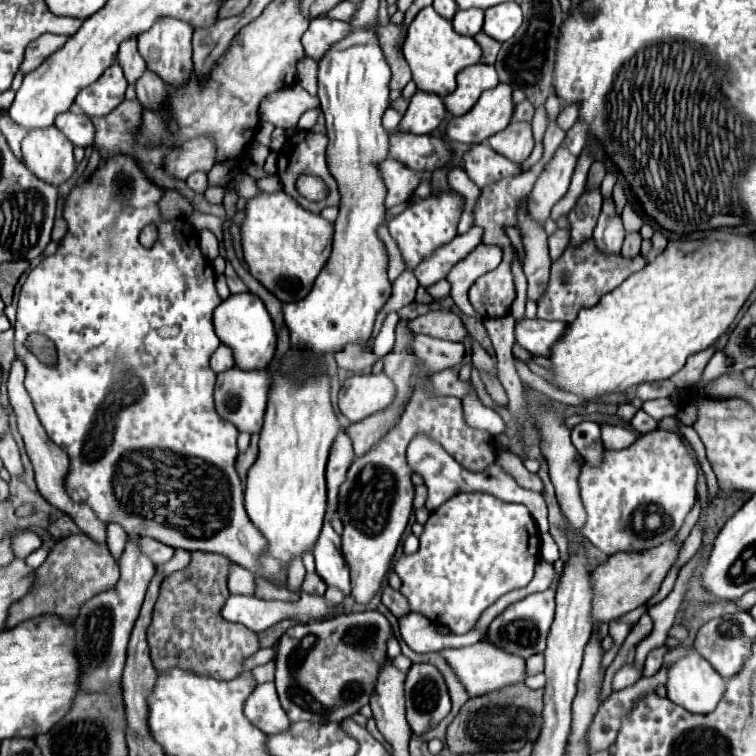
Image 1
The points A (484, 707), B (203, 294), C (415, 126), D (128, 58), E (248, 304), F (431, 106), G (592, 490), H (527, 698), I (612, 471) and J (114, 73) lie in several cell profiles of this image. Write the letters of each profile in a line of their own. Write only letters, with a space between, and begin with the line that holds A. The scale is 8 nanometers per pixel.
A H
B
C F
D
E
G I
J

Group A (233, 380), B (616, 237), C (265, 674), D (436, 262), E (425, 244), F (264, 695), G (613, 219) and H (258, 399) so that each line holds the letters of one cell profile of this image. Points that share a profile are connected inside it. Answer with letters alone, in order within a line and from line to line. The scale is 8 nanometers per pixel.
A H
B G
C
D
E
F

